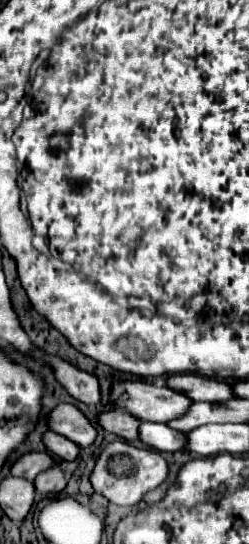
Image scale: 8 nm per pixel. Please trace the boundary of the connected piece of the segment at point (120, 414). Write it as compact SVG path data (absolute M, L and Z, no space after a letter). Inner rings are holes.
M113 409L113 411L101 413L99 423L109 433L117 433L119 437L123 437L127 441L139 441L141 421L137 421L137 417L125 409Z

